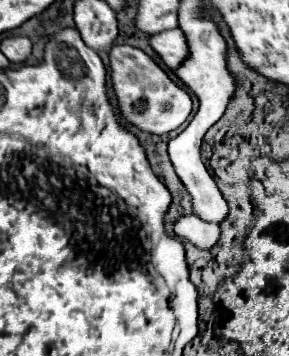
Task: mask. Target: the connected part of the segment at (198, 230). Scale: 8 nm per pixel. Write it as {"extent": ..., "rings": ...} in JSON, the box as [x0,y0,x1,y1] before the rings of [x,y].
{"extent":[174,214,220,248],"rings":[[[188,214],[188,216],[180,216],[174,220],[174,232],[178,238],[188,240],[192,244],[196,244],[198,248],[212,248],[218,238],[220,238],[220,228],[212,222],[202,220],[196,214]]]}

